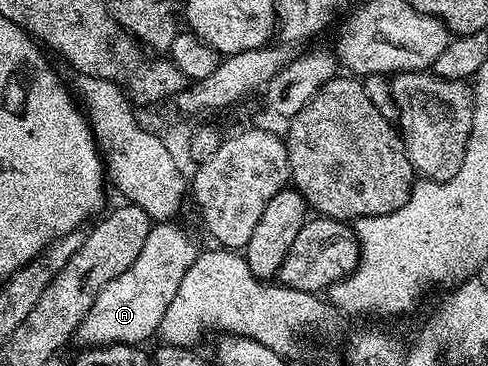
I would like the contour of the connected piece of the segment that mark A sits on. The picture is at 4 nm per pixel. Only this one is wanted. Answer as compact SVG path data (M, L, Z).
M170 221L168 223L154 222L149 236L143 245L143 250L139 252L139 257L135 257L135 262L131 264L131 269L126 269L124 273L119 273L115 281L107 281L103 289L99 289L99 297L95 297L95 305L87 309L87 317L79 325L75 336L78 344L86 347L102 347L108 343L132 343L134 345L144 344L144 339L156 336L161 329L161 322L167 313L168 306L175 298L175 293L179 290L179 283L186 276L187 269L191 268L199 252L199 246L180 227L180 222Z

